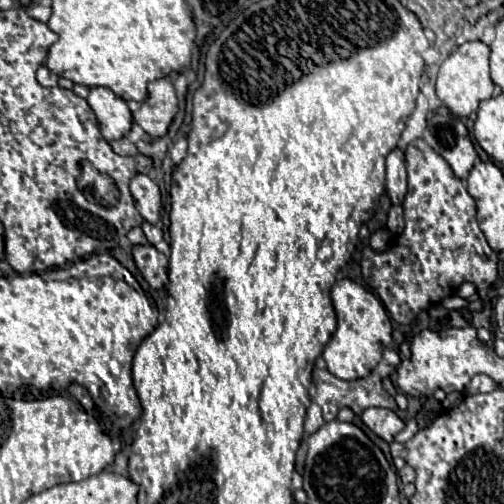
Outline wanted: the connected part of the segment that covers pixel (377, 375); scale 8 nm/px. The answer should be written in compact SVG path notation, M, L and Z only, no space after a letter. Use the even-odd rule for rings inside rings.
M387 350L385 356L383 356L383 360L381 360L381 364L379 364L367 378L359 378L359 380L353 380L353 382L347 382L347 380L341 380L341 378L333 376L329 370L319 370L319 368L315 368L315 370L313 370L315 402L321 406L325 422L335 420L339 408L343 408L343 406L351 408L355 414L361 414L363 410L367 410L367 408L371 408L371 406L381 406L381 408L389 408L389 410L399 410L395 398L389 396L389 394L385 392L383 384L381 384L381 380L383 380L385 376L389 376L389 372L393 372L393 370L399 366L399 362L401 362L399 354L397 354L395 350Z

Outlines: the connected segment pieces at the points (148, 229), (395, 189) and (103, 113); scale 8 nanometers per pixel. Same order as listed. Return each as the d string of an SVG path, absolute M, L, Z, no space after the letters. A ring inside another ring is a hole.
M143 222L141 230L145 232L145 236L147 236L149 244L157 244L157 242L161 242L161 238L163 238L163 232L161 232L161 228L157 228L157 226L149 224L149 222Z
M397 146L387 156L387 182L385 188L391 196L393 204L401 204L407 194L407 172L405 172L405 160L403 150Z
M91 88L87 102L97 116L101 134L107 142L119 140L129 132L133 124L131 110L127 108L127 102L117 98L109 88Z

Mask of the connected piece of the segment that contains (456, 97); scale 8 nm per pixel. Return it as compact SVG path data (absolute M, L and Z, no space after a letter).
M481 40L461 44L441 64L439 74L437 74L437 84L435 84L439 100L451 110L451 114L455 114L459 118L467 118L471 112L477 110L481 100L491 98L493 88L495 88L495 84L489 76L489 46L485 46Z

